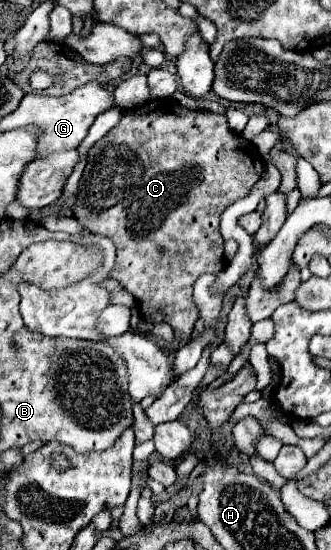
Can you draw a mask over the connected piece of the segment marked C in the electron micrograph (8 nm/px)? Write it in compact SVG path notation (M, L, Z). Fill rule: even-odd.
M175 99L149 101L123 111L121 121L91 147L79 181L73 215L85 229L113 239L117 263L111 279L135 295L141 317L149 323L169 323L177 339L189 339L199 319L199 309L191 297L193 283L199 275L219 273L227 265L219 217L225 207L249 193L263 169L265 163L255 145L229 129L225 115L191 111Z

